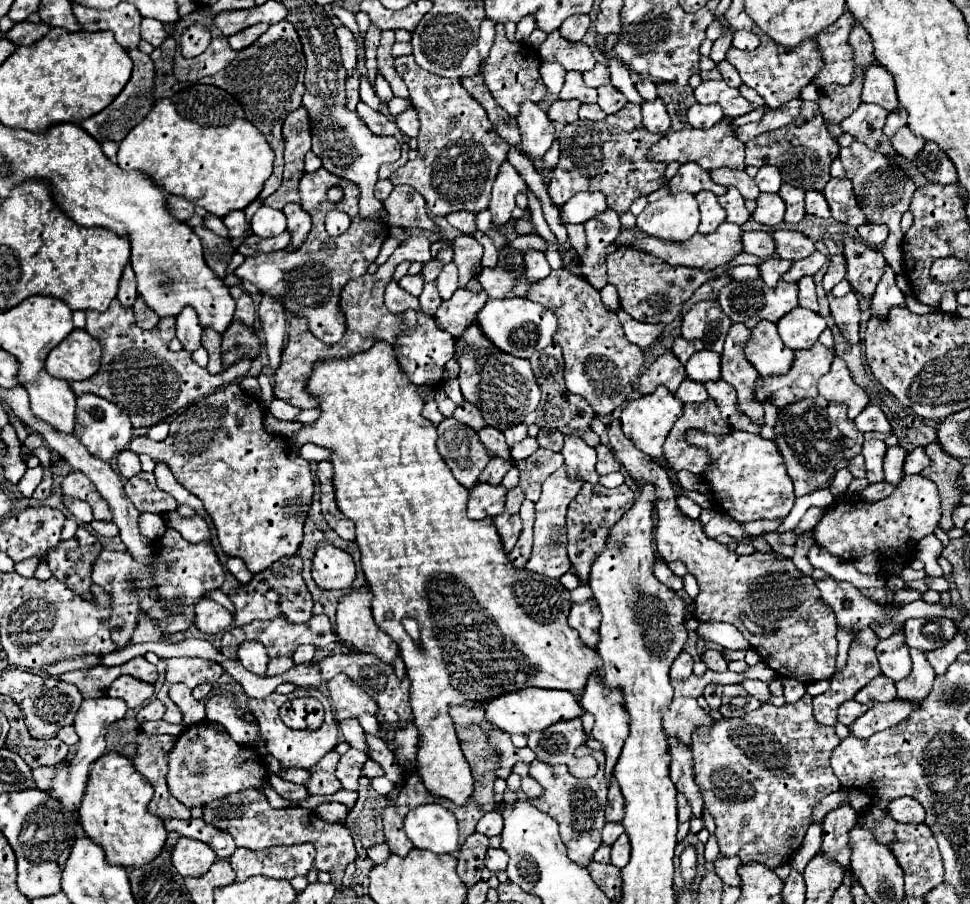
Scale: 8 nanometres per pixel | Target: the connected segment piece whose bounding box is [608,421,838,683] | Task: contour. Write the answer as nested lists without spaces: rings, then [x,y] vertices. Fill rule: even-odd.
[[[614,421],[608,427],[608,437],[610,437],[610,447],[614,449],[614,455],[618,457],[618,461],[622,463],[622,467],[626,469],[626,473],[638,483],[652,483],[656,487],[656,533],[654,533],[654,541],[656,541],[656,549],[660,553],[660,557],[664,561],[682,561],[688,567],[688,573],[696,577],[698,585],[700,585],[700,593],[694,599],[694,617],[698,621],[724,621],[724,623],[732,623],[736,629],[740,629],[740,633],[748,639],[748,643],[752,645],[752,649],[762,657],[762,661],[778,675],[782,677],[792,677],[804,683],[814,683],[820,679],[832,679],[832,675],[836,673],[836,615],[834,611],[822,601],[822,597],[818,595],[818,587],[814,583],[812,577],[802,575],[802,571],[796,569],[796,565],[792,563],[792,559],[784,559],[776,553],[752,553],[752,555],[738,555],[734,551],[730,551],[726,545],[716,543],[714,539],[708,539],[704,535],[704,529],[698,521],[692,521],[690,517],[686,517],[678,507],[676,507],[676,493],[672,489],[672,483],[666,475],[666,471],[652,461],[652,457],[644,455],[640,449],[634,447],[634,443],[630,439],[624,437],[620,423]],[[740,613],[744,613],[748,619],[752,619],[756,625],[766,629],[766,635],[754,635],[750,633],[744,623],[740,621]]]

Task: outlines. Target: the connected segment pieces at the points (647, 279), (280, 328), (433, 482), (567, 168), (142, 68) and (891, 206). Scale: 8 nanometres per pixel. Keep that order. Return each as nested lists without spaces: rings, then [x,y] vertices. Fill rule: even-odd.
[[[618,247],[614,253],[608,255],[608,283],[612,283],[618,289],[620,305],[622,309],[640,323],[672,323],[680,311],[682,305],[692,297],[692,293],[706,283],[708,279],[720,277],[728,269],[736,265],[758,265],[760,259],[750,253],[740,253],[732,263],[726,263],[724,267],[716,267],[716,271],[696,271],[692,267],[672,267],[664,263],[662,259],[656,259],[654,255],[644,255],[642,251],[636,251],[632,247]]]
[[[262,297],[260,307],[258,307],[260,319],[262,319],[262,331],[266,335],[266,351],[268,351],[268,363],[272,371],[280,365],[280,355],[284,347],[284,337],[286,337],[286,311],[280,299],[272,297]]]
[[[376,341],[368,351],[352,355],[348,359],[324,359],[320,363],[314,365],[314,371],[310,373],[308,381],[306,381],[306,391],[318,399],[318,409],[320,409],[320,417],[310,423],[304,425],[300,431],[294,431],[288,437],[290,447],[302,447],[304,443],[314,443],[320,447],[326,447],[328,451],[332,451],[332,483],[334,483],[334,493],[336,493],[336,503],[338,509],[356,523],[356,543],[360,547],[362,553],[362,569],[368,581],[368,587],[374,595],[372,599],[372,613],[374,613],[374,621],[380,625],[382,631],[386,631],[400,647],[400,655],[406,663],[406,673],[410,677],[410,705],[412,705],[412,715],[414,715],[414,725],[420,733],[420,747],[418,747],[418,765],[416,765],[416,773],[420,775],[424,787],[434,795],[434,797],[444,797],[450,799],[454,805],[464,805],[468,803],[468,799],[472,797],[474,791],[474,781],[470,775],[470,767],[462,755],[458,737],[454,733],[454,723],[448,715],[448,709],[454,705],[466,705],[466,707],[484,707],[486,703],[490,703],[494,697],[506,693],[506,691],[518,691],[524,687],[542,687],[542,689],[566,689],[570,691],[576,699],[580,699],[580,695],[584,693],[584,683],[588,681],[588,675],[592,671],[602,673],[604,661],[600,659],[600,655],[596,653],[596,649],[584,647],[584,643],[580,641],[578,633],[568,625],[568,613],[570,613],[570,591],[558,581],[558,579],[544,579],[544,575],[536,575],[524,569],[516,569],[512,567],[508,555],[502,551],[502,541],[496,533],[496,527],[492,525],[492,519],[482,519],[482,521],[472,521],[466,515],[466,503],[468,503],[468,495],[470,491],[464,489],[454,475],[448,471],[444,459],[440,457],[438,449],[436,449],[436,427],[424,419],[422,407],[424,401],[418,393],[418,387],[408,379],[408,375],[400,369],[396,355],[394,355],[394,347],[382,341]],[[404,617],[414,617],[420,625],[422,631],[422,641],[420,645],[416,645],[410,635],[404,631],[402,627],[402,619]]]
[[[626,103],[618,113],[608,115],[602,121],[576,121],[566,125],[558,133],[562,153],[554,169],[554,179],[548,193],[554,205],[564,205],[580,191],[602,191],[608,207],[616,213],[626,213],[632,201],[640,195],[650,195],[664,183],[664,163],[652,163],[646,159],[648,149],[662,139],[660,133],[650,133],[642,125],[640,105]]]
[[[128,49],[128,55],[134,61],[132,79],[128,81],[128,85],[114,99],[114,103],[110,103],[98,115],[92,115],[92,117],[88,117],[88,119],[84,119],[80,123],[80,127],[88,135],[92,135],[98,143],[104,143],[104,141],[116,141],[116,143],[120,143],[146,117],[146,113],[152,109],[152,103],[154,103],[154,99],[152,99],[152,83],[154,83],[154,79],[152,79],[154,77],[152,59],[146,53],[142,53],[140,49]]]
[[[854,141],[850,147],[840,149],[840,159],[844,163],[846,169],[846,177],[852,181],[854,185],[854,195],[864,211],[864,215],[868,217],[870,223],[884,223],[890,229],[888,241],[885,241],[882,253],[888,265],[893,269],[896,275],[903,272],[904,253],[902,251],[902,229],[900,229],[900,221],[902,213],[906,213],[910,206],[912,193],[916,191],[914,181],[906,175],[904,169],[896,167],[894,161],[890,161],[890,157],[880,155],[868,147],[864,147],[864,143]]]

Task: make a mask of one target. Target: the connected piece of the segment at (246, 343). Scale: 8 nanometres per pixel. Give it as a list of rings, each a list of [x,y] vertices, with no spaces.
[[[234,321],[228,331],[222,337],[222,365],[224,369],[232,367],[232,363],[248,357],[248,359],[256,359],[260,355],[260,339],[258,335],[248,329],[244,323]]]

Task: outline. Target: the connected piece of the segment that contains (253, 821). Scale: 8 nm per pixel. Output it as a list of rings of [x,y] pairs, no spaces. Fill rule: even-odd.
[[[256,789],[240,791],[236,795],[228,795],[224,799],[218,799],[216,803],[206,803],[202,819],[208,825],[214,825],[220,831],[226,831],[234,837],[238,847],[246,849],[266,849],[272,845],[300,845],[300,843],[312,843],[316,847],[314,867],[318,871],[328,871],[332,875],[332,883],[342,885],[344,869],[348,863],[356,859],[354,841],[350,837],[350,831],[340,823],[324,823],[314,811],[310,809],[274,809],[266,795]]]

